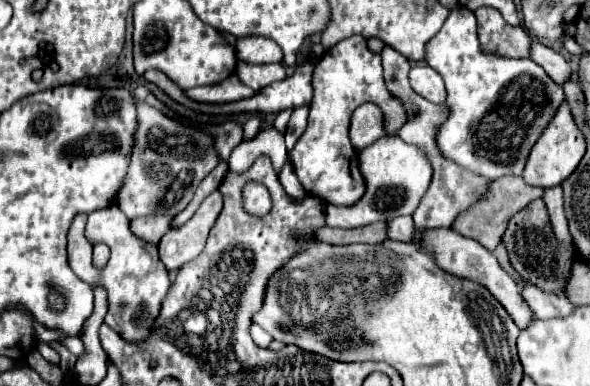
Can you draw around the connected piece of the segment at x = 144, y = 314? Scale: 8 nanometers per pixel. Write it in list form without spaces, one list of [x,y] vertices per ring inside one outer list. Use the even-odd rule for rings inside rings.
[[[112,205],[112,207],[108,207],[108,209],[94,211],[94,213],[90,213],[88,216],[85,214],[77,215],[73,219],[67,234],[67,255],[68,263],[70,267],[72,267],[72,271],[74,271],[80,279],[86,277],[86,279],[84,279],[86,283],[106,287],[106,291],[108,291],[108,313],[106,313],[106,319],[104,319],[106,325],[108,325],[110,329],[114,329],[114,331],[116,331],[122,339],[126,339],[128,343],[144,343],[144,341],[148,341],[150,331],[152,331],[152,323],[154,323],[154,319],[158,317],[162,299],[166,297],[166,293],[168,293],[168,289],[170,289],[170,285],[172,285],[172,281],[170,281],[170,277],[168,277],[168,271],[166,271],[166,267],[162,265],[162,261],[160,261],[160,257],[158,257],[158,247],[154,247],[154,245],[150,245],[150,243],[138,239],[136,235],[132,235],[130,229],[128,229],[128,219],[126,219],[126,215],[122,215],[122,211],[120,211],[116,205]],[[88,241],[90,241],[90,243],[106,243],[106,245],[110,247],[112,255],[110,255],[110,259],[105,268],[98,269],[98,267],[94,267],[92,263],[93,245],[88,243]]]

